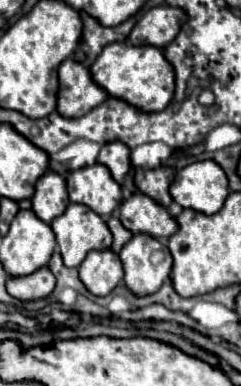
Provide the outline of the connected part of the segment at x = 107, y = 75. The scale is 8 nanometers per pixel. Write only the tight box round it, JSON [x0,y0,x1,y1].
[90,41,174,113]

